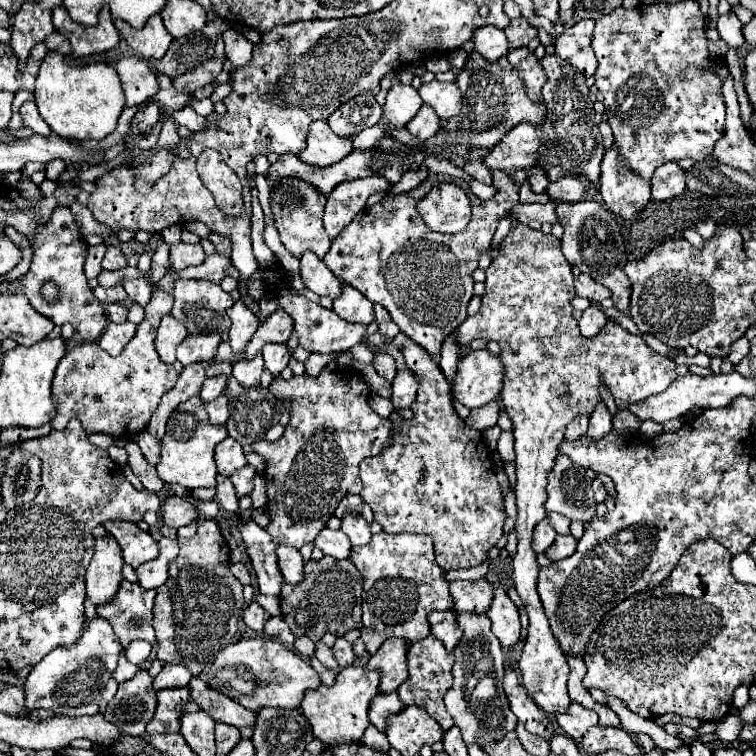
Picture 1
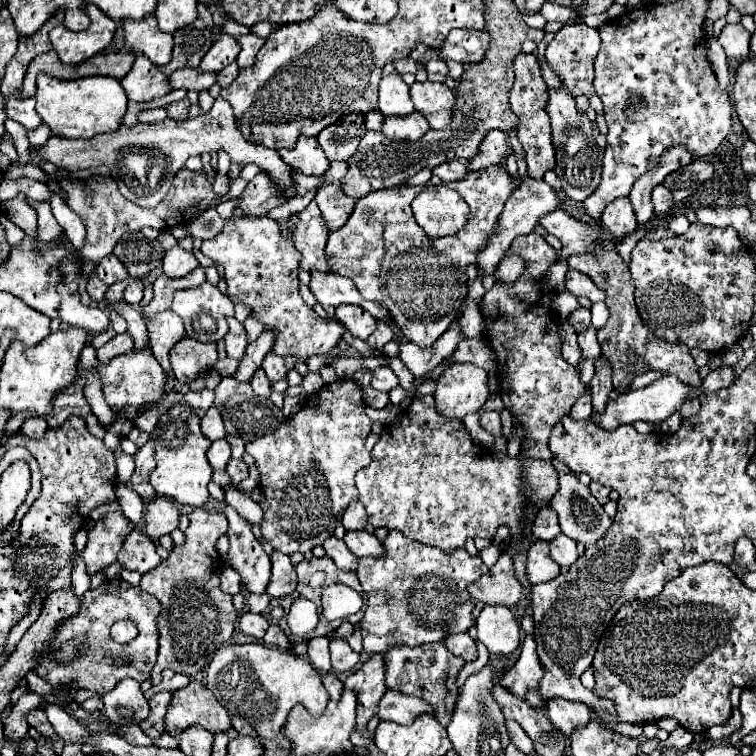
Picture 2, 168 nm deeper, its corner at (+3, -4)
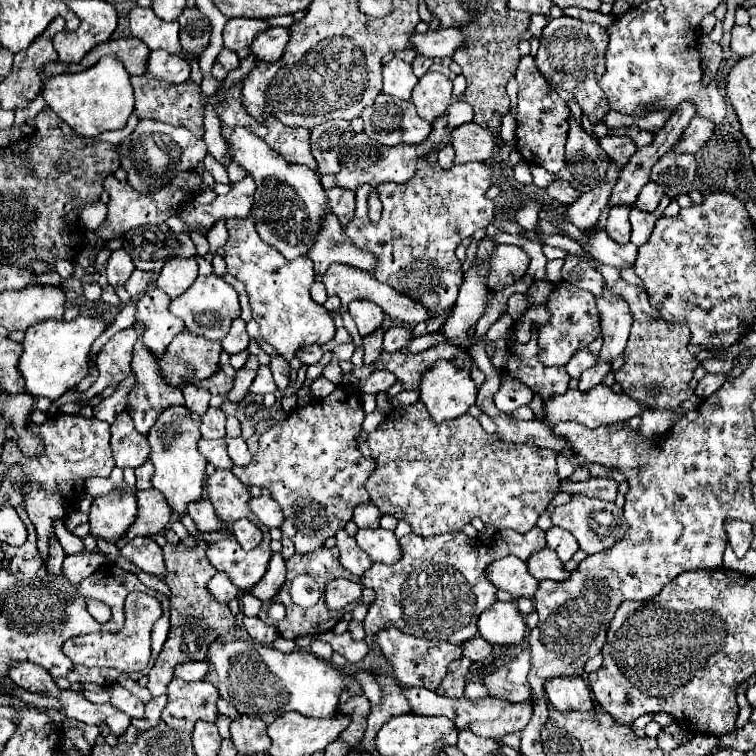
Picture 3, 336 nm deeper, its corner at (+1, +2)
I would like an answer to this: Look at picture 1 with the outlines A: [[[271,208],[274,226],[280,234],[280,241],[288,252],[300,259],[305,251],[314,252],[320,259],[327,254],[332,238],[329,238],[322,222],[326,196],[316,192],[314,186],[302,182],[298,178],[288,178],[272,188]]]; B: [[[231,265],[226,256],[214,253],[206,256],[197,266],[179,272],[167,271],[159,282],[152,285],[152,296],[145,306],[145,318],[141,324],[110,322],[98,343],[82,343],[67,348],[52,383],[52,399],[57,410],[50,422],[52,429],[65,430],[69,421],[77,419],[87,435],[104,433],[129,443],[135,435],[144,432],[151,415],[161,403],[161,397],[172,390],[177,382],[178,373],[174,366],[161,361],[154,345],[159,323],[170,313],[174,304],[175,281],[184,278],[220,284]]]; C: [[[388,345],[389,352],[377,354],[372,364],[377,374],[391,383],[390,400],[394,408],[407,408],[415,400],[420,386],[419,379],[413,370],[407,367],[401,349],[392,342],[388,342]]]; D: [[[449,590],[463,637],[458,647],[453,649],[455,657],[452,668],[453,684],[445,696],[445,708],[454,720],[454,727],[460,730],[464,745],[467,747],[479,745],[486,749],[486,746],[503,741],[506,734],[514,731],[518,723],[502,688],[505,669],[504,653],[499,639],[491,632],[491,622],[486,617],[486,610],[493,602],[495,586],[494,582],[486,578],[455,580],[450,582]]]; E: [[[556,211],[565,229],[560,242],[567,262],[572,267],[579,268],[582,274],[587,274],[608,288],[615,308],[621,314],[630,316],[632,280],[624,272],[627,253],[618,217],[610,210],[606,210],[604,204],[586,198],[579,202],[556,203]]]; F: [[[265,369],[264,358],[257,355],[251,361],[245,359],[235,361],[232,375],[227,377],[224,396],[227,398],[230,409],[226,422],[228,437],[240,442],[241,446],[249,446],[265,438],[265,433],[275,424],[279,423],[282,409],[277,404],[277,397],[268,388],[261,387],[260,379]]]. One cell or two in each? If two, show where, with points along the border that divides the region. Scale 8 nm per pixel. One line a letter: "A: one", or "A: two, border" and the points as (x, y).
A: one
B: two, border (137, 325), (132, 338), (117, 355), (111, 355), (97, 344)
C: two, border (386, 353), (392, 357), (396, 367), (396, 374), (391, 383)
D: two, border (456, 613), (460, 611), (485, 613)
E: one
F: two, border (232, 374), (244, 386), (259, 385)

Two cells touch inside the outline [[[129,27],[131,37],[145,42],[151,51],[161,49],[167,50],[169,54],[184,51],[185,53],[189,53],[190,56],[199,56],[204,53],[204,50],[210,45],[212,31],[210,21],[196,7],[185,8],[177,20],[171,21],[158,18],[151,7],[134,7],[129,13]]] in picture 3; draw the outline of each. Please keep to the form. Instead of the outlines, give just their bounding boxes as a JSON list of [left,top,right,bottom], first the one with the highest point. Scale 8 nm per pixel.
[[129,7,182,54],[177,8,212,56]]

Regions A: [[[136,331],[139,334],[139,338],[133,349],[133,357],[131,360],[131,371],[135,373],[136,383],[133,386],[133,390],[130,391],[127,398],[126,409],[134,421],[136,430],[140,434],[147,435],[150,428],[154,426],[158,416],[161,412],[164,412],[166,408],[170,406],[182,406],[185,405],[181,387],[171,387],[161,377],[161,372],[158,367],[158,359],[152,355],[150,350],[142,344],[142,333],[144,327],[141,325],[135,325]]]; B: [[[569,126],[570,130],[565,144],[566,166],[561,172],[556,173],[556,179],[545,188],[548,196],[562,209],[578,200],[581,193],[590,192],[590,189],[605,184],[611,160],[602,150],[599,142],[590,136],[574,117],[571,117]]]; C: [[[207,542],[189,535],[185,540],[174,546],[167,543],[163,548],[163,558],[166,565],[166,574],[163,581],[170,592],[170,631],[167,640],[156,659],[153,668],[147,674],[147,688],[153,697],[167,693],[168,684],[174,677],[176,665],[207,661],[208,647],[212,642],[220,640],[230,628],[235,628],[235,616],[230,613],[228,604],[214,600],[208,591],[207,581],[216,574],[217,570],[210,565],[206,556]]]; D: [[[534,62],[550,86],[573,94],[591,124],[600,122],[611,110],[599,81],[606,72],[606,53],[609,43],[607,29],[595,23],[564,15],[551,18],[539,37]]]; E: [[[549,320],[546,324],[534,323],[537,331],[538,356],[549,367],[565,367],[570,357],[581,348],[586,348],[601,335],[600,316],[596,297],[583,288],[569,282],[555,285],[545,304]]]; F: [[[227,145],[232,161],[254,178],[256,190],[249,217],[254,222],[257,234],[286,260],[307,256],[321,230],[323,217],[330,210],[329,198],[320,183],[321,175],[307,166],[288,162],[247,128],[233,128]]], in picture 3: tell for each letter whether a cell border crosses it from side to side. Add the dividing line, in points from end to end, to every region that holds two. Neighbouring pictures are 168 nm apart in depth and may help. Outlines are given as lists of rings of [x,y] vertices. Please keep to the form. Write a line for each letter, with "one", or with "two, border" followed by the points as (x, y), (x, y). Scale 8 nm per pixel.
A: one
B: two, border (556, 178), (566, 179), (581, 192)
C: one
D: one
E: one
F: one

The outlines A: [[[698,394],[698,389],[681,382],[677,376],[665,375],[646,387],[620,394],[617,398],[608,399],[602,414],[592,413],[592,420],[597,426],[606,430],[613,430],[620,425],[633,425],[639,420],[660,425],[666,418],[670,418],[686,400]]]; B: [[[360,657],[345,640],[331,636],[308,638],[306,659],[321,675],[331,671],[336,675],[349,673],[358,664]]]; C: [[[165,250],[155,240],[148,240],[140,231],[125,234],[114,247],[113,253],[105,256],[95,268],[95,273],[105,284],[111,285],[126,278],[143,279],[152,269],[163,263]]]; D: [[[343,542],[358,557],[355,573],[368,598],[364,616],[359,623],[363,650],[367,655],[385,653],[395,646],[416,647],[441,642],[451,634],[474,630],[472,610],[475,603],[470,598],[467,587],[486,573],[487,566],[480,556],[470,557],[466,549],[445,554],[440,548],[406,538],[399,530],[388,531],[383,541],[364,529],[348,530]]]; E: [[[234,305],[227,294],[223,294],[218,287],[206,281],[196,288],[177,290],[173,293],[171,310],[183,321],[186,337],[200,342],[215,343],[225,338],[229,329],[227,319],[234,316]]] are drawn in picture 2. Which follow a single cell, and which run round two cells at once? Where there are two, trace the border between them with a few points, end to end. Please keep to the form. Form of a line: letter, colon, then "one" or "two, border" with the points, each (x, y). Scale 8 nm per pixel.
A: one
B: two, border (332, 638), (328, 643), (332, 670)
C: two, border (113, 252), (123, 264), (129, 275)
D: two, border (382, 541), (383, 552), (378, 556), (367, 555), (358, 557)
E: one

